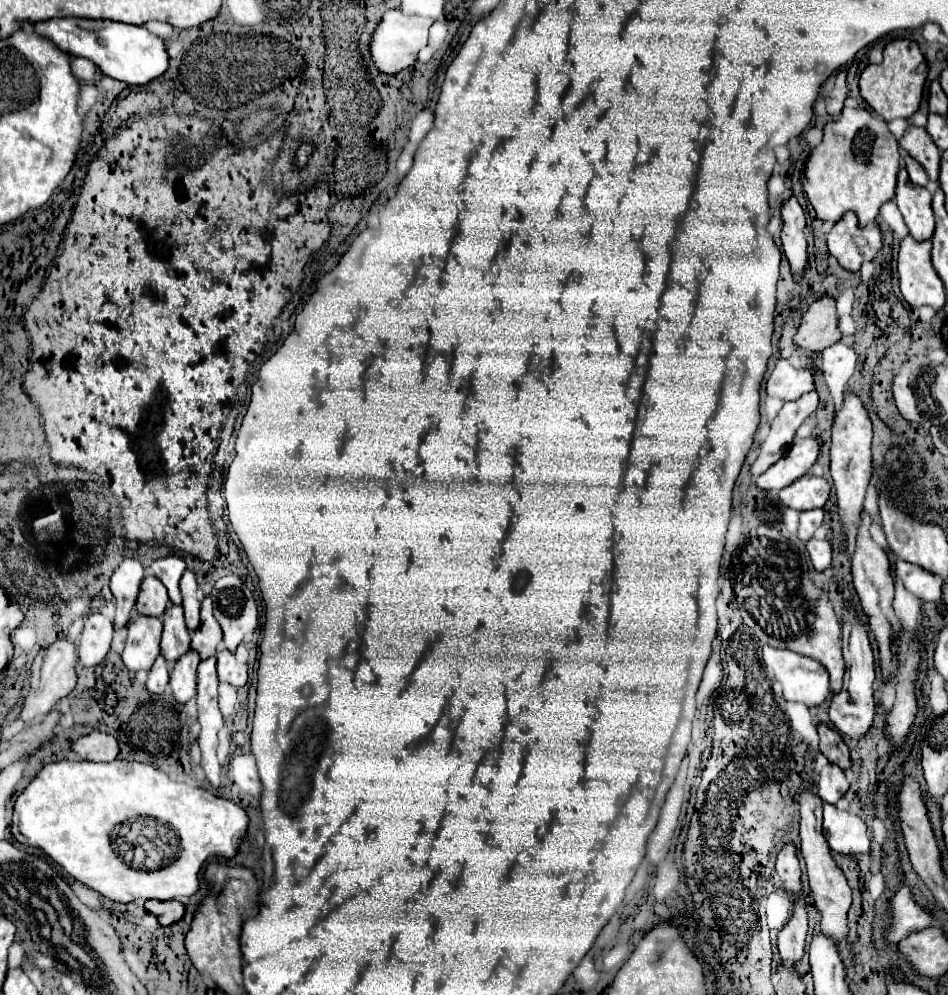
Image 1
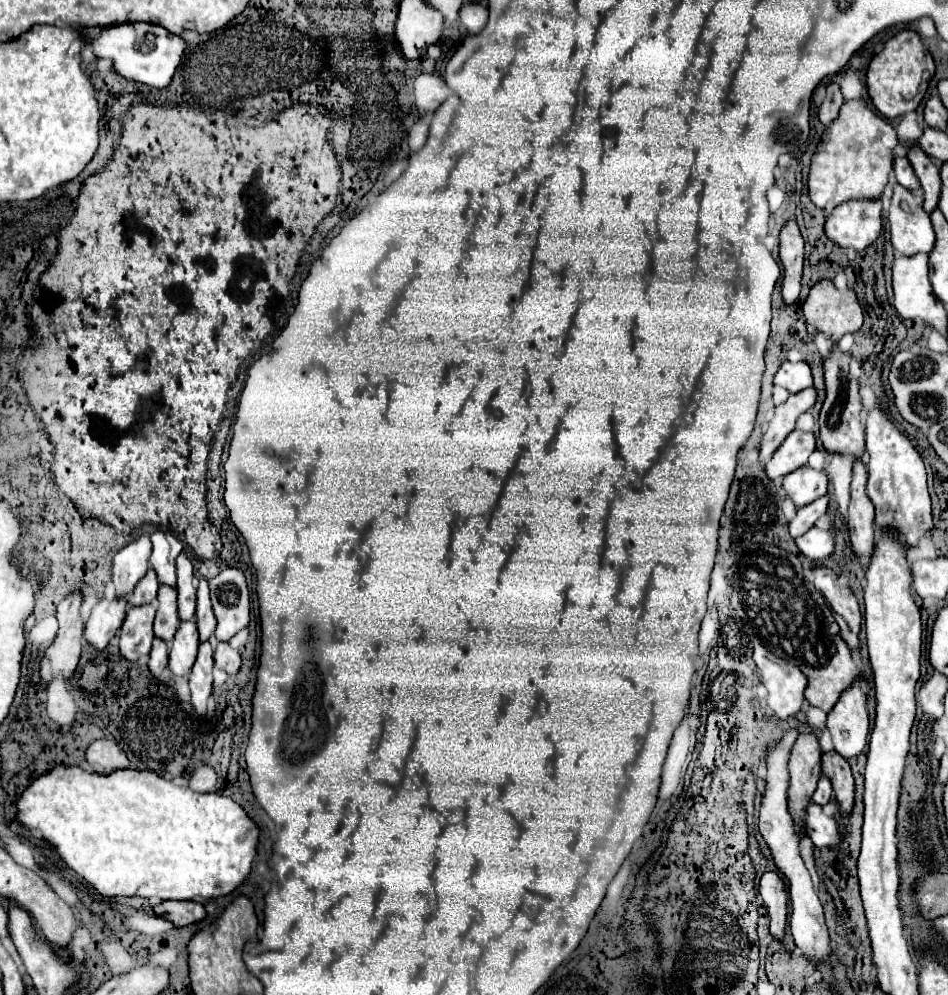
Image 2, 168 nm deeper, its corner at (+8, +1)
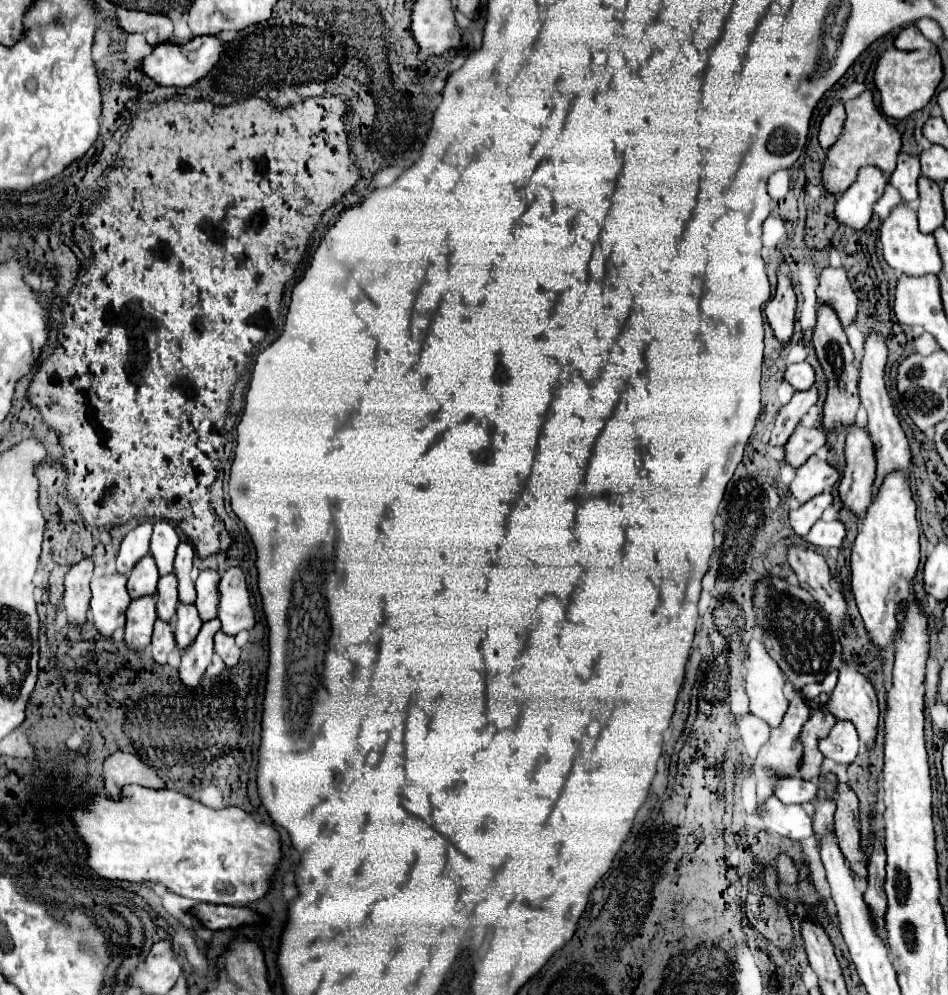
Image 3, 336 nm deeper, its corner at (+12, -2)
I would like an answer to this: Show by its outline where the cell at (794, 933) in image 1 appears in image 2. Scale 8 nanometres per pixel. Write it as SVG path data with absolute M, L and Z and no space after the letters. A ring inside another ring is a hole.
M770 871L760 877L760 887L758 893L764 899L764 905L768 909L770 917L770 933L774 939L782 941L784 939L784 929L786 929L786 917L788 917L788 893L784 891L784 883L780 883L780 877Z

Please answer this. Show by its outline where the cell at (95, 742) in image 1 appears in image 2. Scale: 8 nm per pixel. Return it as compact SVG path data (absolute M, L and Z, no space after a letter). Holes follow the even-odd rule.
M98 739L88 747L86 763L100 775L108 775L116 769L130 769L130 759L114 741L108 739Z

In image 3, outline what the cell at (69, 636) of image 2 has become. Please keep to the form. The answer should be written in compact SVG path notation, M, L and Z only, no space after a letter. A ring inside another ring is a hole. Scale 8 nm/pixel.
M80 560L66 574L66 590L62 598L62 608L68 616L68 622L82 626L86 622L88 602L90 602L90 580L94 564L92 560Z

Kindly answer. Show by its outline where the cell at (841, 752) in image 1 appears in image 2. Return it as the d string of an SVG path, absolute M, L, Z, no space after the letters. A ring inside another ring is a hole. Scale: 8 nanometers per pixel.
M836 751L824 753L822 773L830 779L834 787L834 797L840 807L840 815L848 817L854 807L854 777L850 773L848 761L844 761Z

